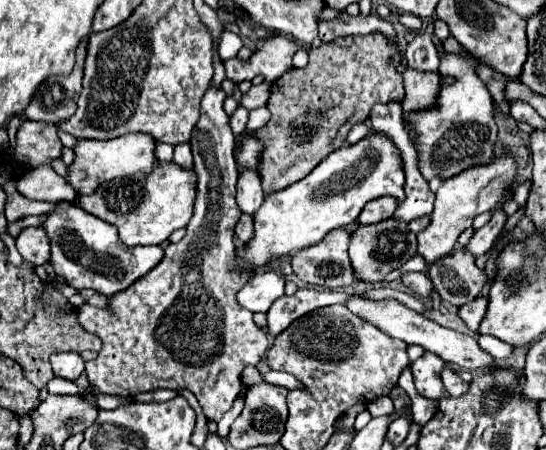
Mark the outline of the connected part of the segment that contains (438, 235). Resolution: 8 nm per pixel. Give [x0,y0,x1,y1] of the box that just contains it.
[417,155,515,265]

